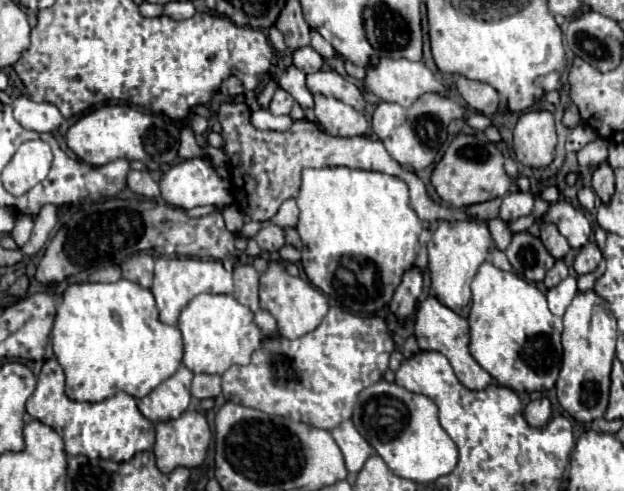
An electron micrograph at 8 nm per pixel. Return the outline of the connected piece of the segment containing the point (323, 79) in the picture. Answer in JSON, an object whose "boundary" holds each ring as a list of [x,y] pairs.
{"boundary":[[[320,70],[320,72],[308,74],[306,76],[306,86],[308,86],[308,90],[312,94],[320,92],[324,96],[332,96],[332,98],[336,98],[336,100],[340,100],[344,104],[350,104],[356,110],[364,112],[366,102],[364,102],[362,90],[354,82],[342,78],[334,70]]]}

